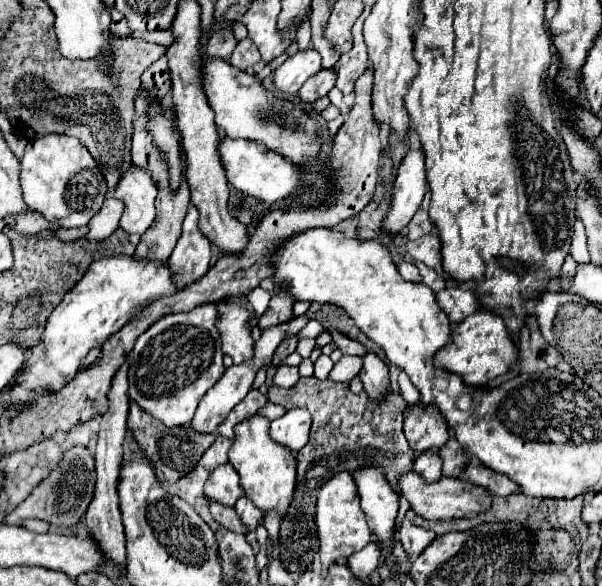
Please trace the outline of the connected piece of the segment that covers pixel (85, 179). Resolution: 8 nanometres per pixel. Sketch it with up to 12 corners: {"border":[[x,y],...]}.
{"border":[[79,139],[27,143],[25,205],[49,223],[85,227],[107,181]]}

